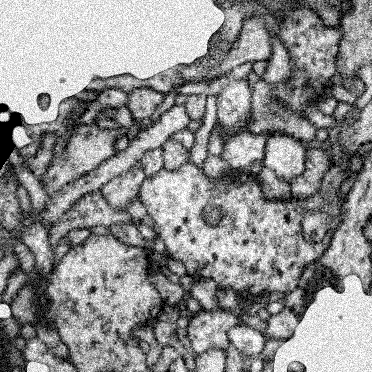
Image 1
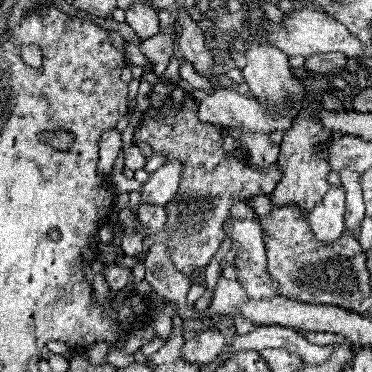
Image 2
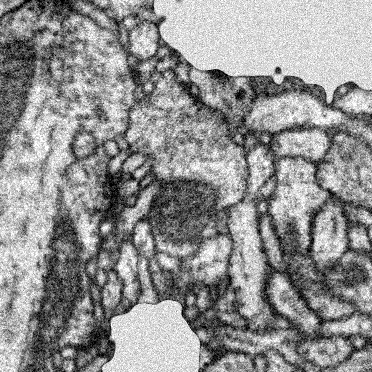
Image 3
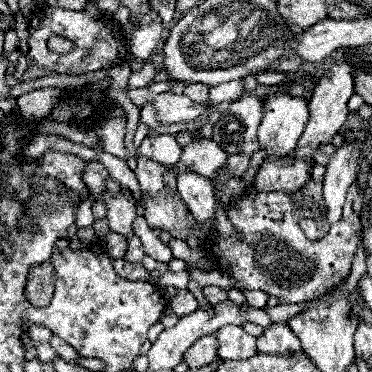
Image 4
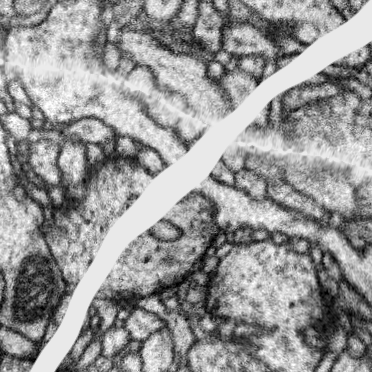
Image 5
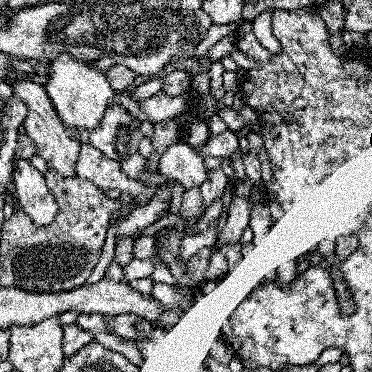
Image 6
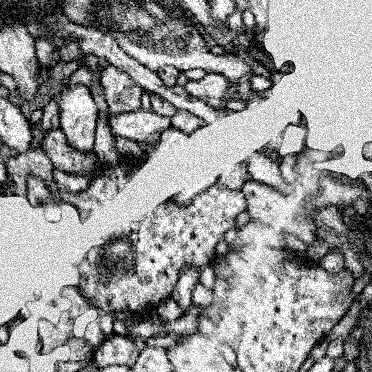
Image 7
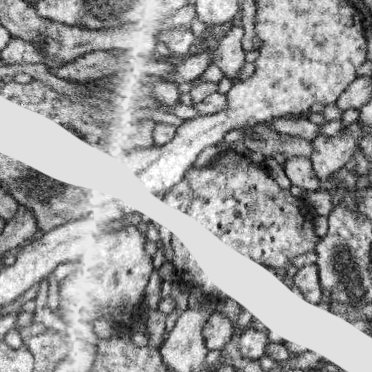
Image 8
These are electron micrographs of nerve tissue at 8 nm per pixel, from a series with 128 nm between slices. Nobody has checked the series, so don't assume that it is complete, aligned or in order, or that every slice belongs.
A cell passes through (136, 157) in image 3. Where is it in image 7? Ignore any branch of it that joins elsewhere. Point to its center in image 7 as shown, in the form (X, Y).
(184, 121)

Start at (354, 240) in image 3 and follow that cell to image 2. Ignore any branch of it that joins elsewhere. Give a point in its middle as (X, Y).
(355, 206)

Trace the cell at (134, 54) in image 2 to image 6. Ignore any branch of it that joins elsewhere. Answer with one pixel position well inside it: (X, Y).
(217, 68)

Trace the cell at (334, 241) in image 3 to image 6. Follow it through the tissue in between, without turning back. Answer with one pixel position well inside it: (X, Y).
(32, 195)

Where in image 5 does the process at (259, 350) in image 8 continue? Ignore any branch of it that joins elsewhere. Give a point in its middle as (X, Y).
(113, 340)

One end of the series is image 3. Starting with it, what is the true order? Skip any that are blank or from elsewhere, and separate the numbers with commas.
3, 2, 6, 4, 7, 1, 5, 8

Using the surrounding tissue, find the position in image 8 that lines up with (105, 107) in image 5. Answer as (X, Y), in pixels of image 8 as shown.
(256, 103)

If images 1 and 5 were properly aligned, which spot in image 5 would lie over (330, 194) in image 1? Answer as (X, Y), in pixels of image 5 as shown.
(36, 186)

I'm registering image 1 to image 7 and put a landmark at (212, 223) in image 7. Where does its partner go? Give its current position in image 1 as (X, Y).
(168, 220)

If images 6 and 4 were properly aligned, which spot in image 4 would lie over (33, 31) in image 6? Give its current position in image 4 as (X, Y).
(309, 35)

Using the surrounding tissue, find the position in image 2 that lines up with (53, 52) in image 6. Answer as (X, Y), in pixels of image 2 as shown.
(293, 57)

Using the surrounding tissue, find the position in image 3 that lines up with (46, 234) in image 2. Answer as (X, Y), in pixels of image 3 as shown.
(45, 228)

